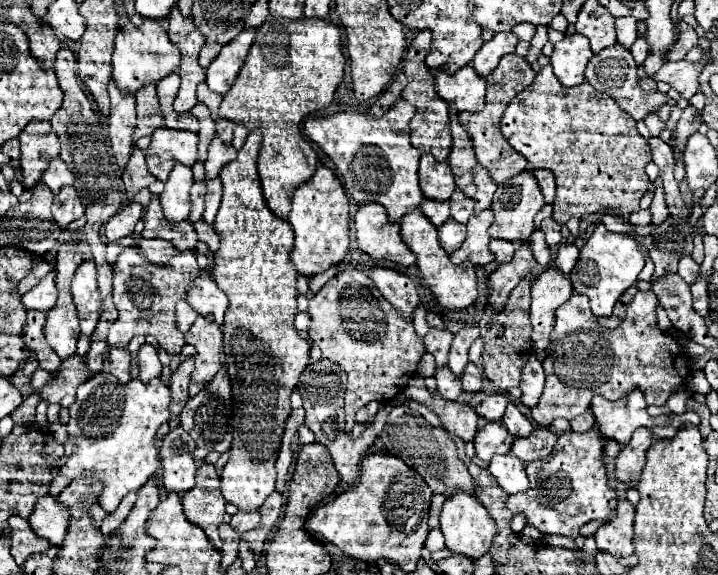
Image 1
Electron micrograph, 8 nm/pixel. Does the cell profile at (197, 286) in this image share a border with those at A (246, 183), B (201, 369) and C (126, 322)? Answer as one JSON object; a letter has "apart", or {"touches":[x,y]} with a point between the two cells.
{"A":{"touches":[223,293]},"B":{"touches":[210,316]},"C":{"touches":[190,283]}}

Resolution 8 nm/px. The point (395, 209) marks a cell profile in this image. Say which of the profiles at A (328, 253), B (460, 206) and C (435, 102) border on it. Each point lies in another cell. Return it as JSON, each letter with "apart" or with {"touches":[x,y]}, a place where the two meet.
{"A":{"touches":[340,180]},"B":"apart","C":{"touches":[409,124]}}

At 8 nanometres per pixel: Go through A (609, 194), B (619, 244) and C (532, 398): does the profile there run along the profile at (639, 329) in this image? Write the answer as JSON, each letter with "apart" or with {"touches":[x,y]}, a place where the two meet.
{"A":"apart","B":{"touches":[588,302]},"C":{"touches":[543,386]}}

